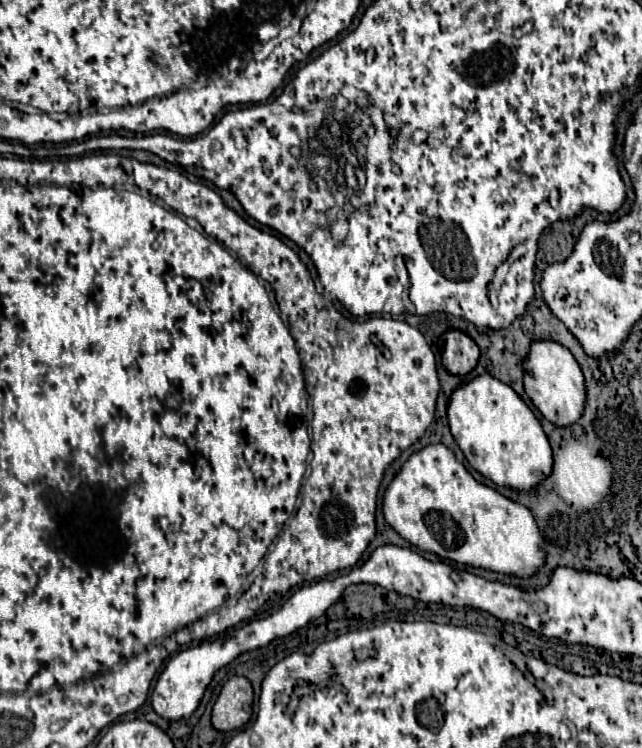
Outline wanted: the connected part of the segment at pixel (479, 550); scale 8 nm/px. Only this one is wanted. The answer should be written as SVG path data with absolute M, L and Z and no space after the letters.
M429 444L407 458L385 488L383 516L401 538L443 560L521 578L531 576L545 560L531 512L477 482L445 444Z

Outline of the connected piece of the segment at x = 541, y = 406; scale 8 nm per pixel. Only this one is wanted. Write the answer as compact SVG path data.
M533 340L523 360L523 386L533 406L555 426L573 424L585 406L585 384L581 368L569 348L555 340Z

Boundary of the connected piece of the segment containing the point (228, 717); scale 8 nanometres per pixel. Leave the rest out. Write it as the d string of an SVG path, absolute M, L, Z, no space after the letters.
M233 676L231 680L227 680L213 706L211 724L221 732L229 732L249 722L251 712L253 712L253 686L245 676Z

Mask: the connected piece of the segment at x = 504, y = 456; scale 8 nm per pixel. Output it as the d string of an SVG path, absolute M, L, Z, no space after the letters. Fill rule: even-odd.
M481 374L457 386L447 404L447 416L451 434L469 464L495 484L529 492L551 474L551 446L541 422L509 384Z

